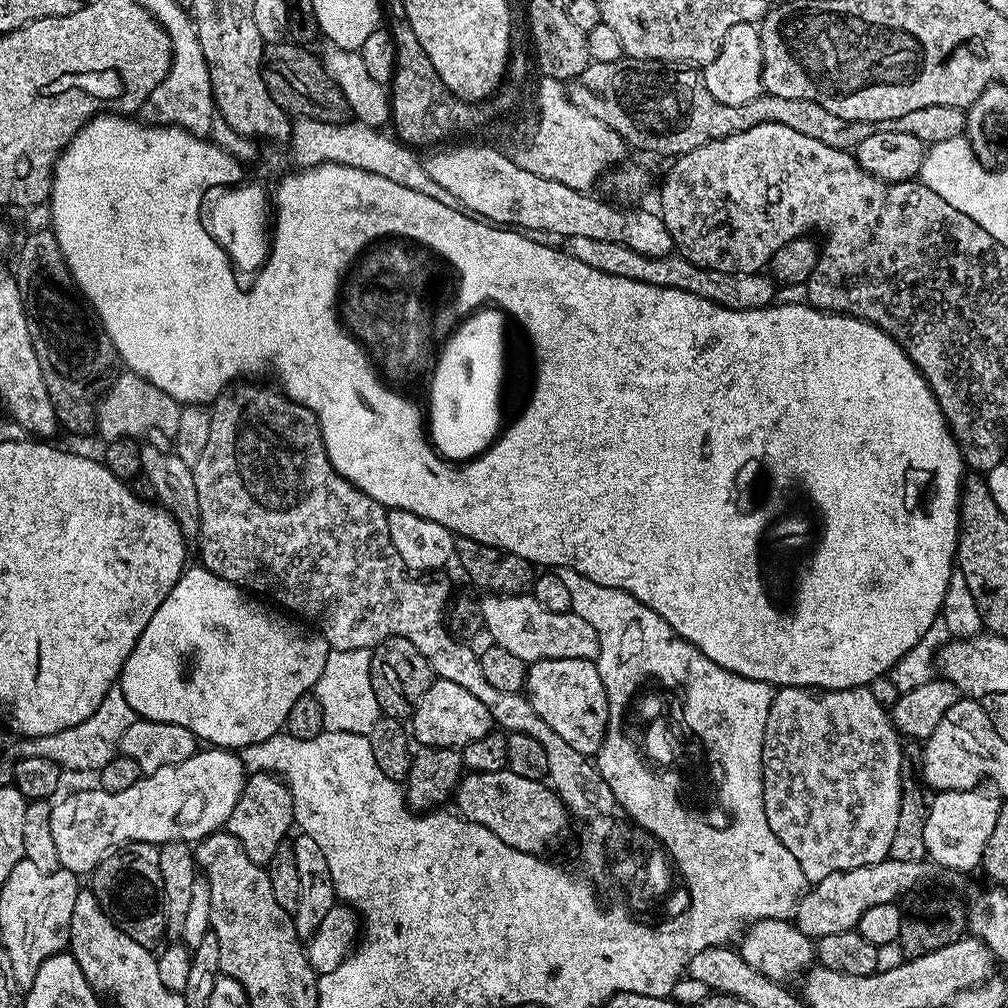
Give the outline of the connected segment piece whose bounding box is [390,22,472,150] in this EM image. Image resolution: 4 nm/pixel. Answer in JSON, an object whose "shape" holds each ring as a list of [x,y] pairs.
{"shape":[[[400,22],[397,28],[391,29],[391,33],[396,43],[396,69],[390,85],[390,128],[393,128],[391,131],[394,133],[395,139],[413,149],[421,150],[420,148],[424,147],[424,149],[427,149],[429,146],[443,145],[453,138],[460,138],[471,133],[472,130],[468,127],[468,116],[472,116],[471,103],[455,96],[444,85],[442,78],[438,78],[438,70],[434,70],[430,58],[426,58],[426,50],[422,50],[422,42],[418,42],[418,38],[414,38],[414,30],[411,26],[407,22]]]}

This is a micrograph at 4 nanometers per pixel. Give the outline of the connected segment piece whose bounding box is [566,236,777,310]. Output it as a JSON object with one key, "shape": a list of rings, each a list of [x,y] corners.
{"shape":[[[567,237],[566,251],[574,258],[578,258],[578,262],[586,262],[586,266],[594,266],[594,270],[602,270],[606,274],[614,274],[622,278],[634,278],[634,282],[646,282],[650,286],[666,286],[690,294],[698,294],[710,302],[734,310],[767,308],[777,299],[776,292],[772,289],[773,281],[760,272],[719,272],[698,266],[679,254],[643,256],[618,242],[598,242],[598,238]]]}

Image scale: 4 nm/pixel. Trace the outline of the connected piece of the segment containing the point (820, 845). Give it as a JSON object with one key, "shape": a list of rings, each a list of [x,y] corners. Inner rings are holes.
{"shape":[[[871,687],[847,688],[846,690],[830,690],[825,692],[815,688],[781,688],[775,693],[770,714],[766,721],[764,740],[764,802],[766,822],[770,822],[770,830],[786,846],[794,858],[798,858],[798,866],[802,866],[805,881],[819,882],[835,872],[849,872],[858,866],[870,866],[890,857],[890,842],[894,842],[894,829],[898,826],[898,806],[902,802],[900,791],[900,771],[904,768],[906,757],[900,749],[902,736],[897,732],[889,709],[880,705],[878,697],[872,693]]]}

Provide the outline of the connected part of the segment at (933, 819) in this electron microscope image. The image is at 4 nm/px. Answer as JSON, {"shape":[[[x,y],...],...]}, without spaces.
{"shape":[[[954,790],[936,792],[933,800],[931,797],[924,837],[927,859],[933,865],[941,864],[952,872],[972,872],[981,867],[990,834],[994,834],[994,822],[998,822],[1000,813],[1001,801],[992,796],[987,796],[984,790]]]}

